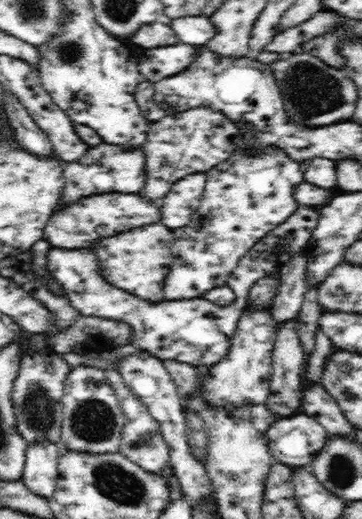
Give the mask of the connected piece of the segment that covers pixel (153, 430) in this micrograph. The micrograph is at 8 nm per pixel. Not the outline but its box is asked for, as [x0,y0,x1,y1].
[105,369,173,479]

